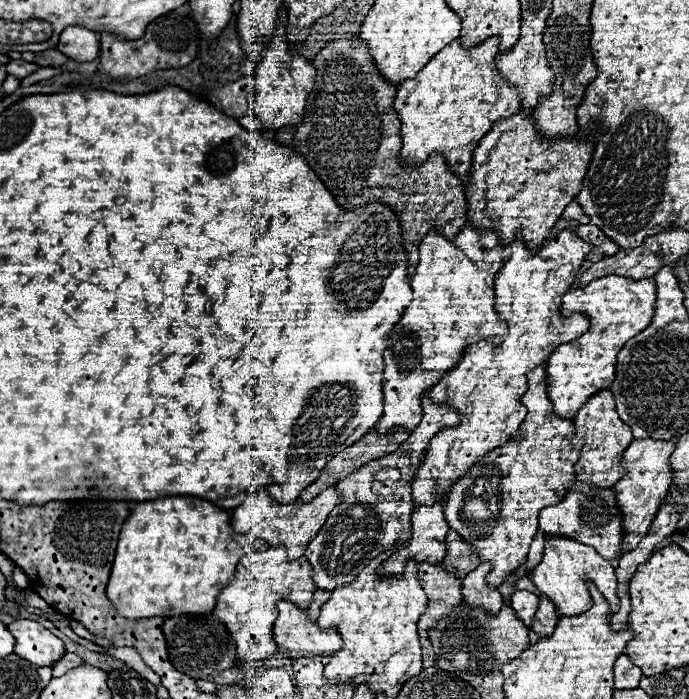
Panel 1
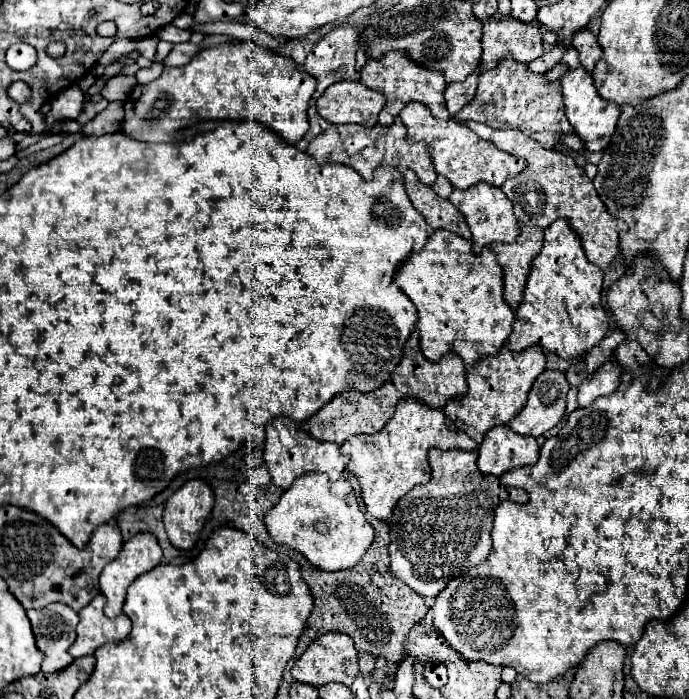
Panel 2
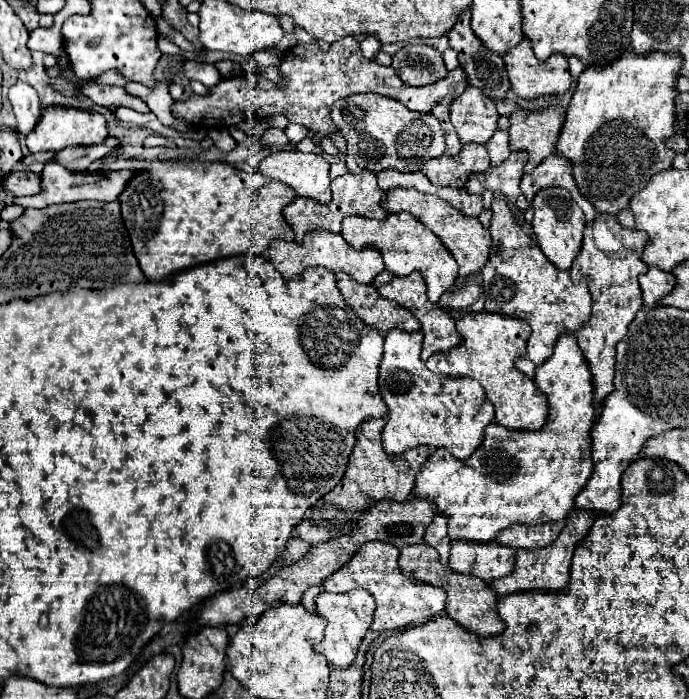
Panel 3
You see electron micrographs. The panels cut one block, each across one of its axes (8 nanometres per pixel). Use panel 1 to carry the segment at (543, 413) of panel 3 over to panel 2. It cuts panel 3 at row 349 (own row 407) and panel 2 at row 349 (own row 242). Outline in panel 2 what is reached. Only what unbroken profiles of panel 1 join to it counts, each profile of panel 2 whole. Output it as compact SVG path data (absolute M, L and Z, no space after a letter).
M568 220L552 222L544 230L540 254L532 260L508 348L522 352L530 346L540 346L566 360L582 358L608 332L608 314L600 294L602 278L602 270L588 262L580 238L568 226Z

